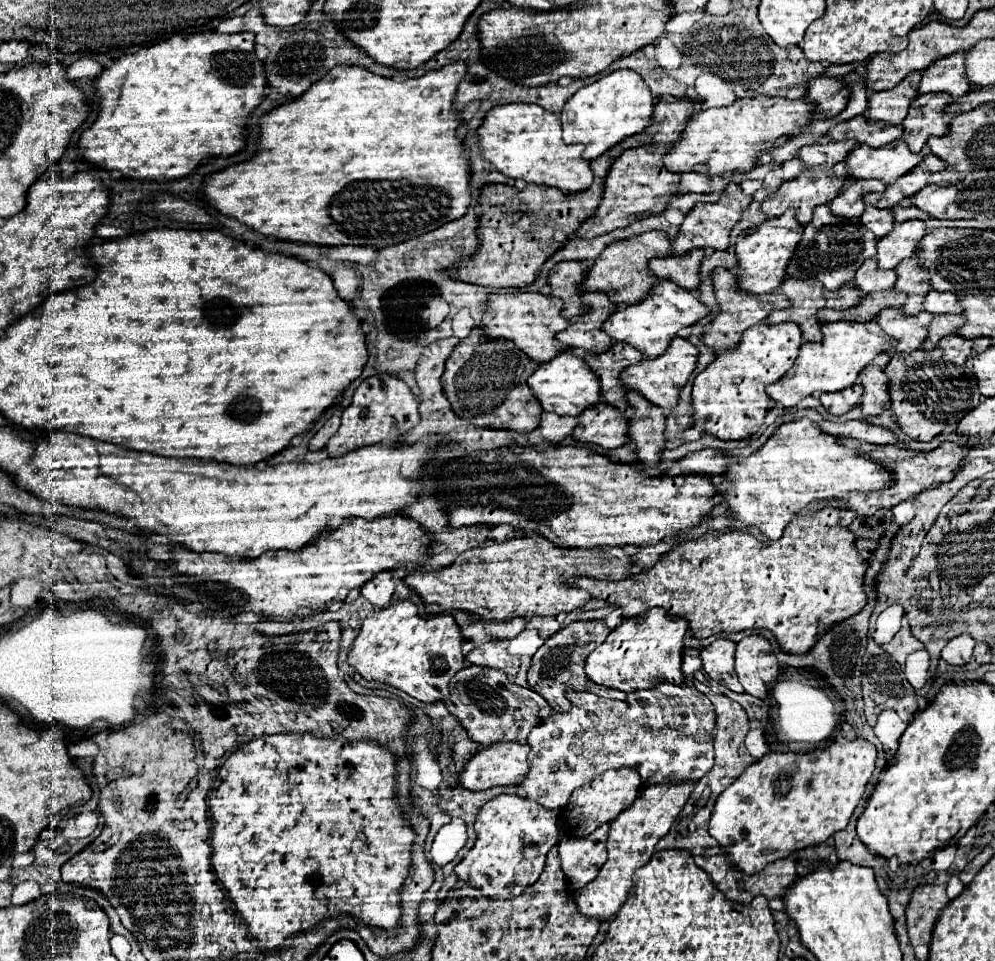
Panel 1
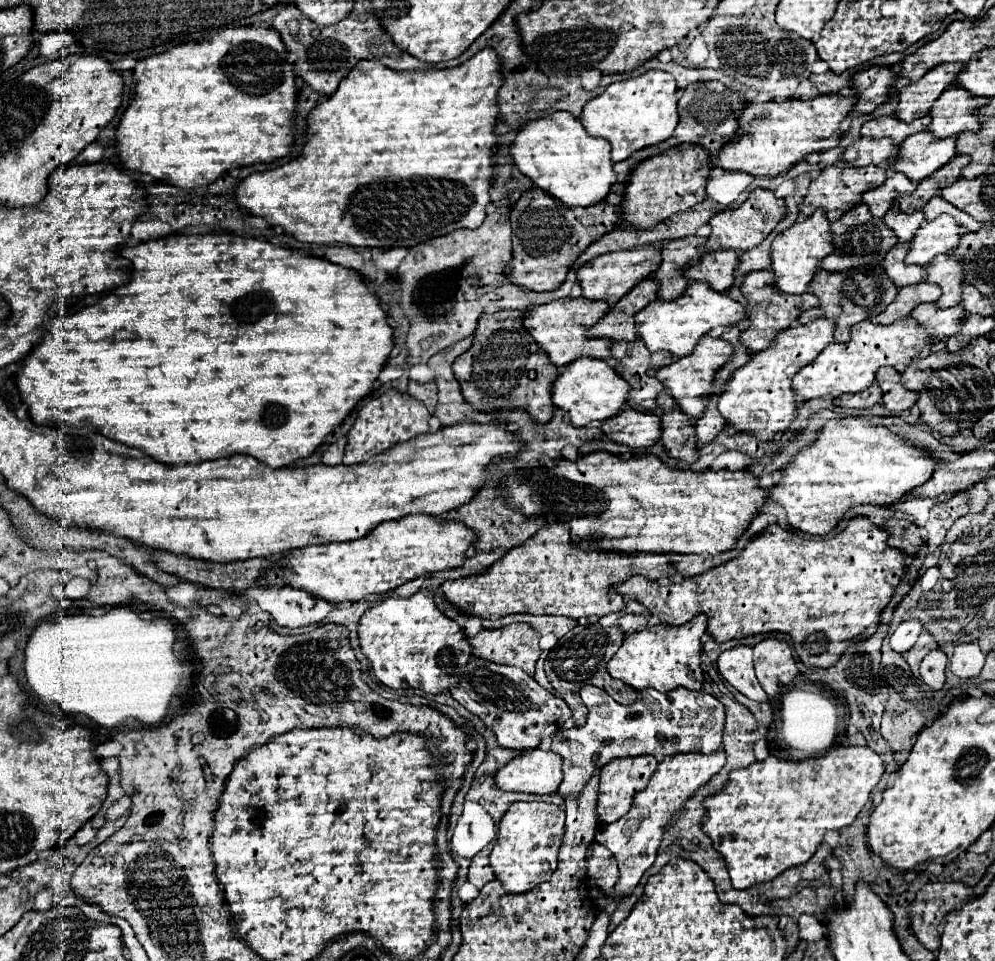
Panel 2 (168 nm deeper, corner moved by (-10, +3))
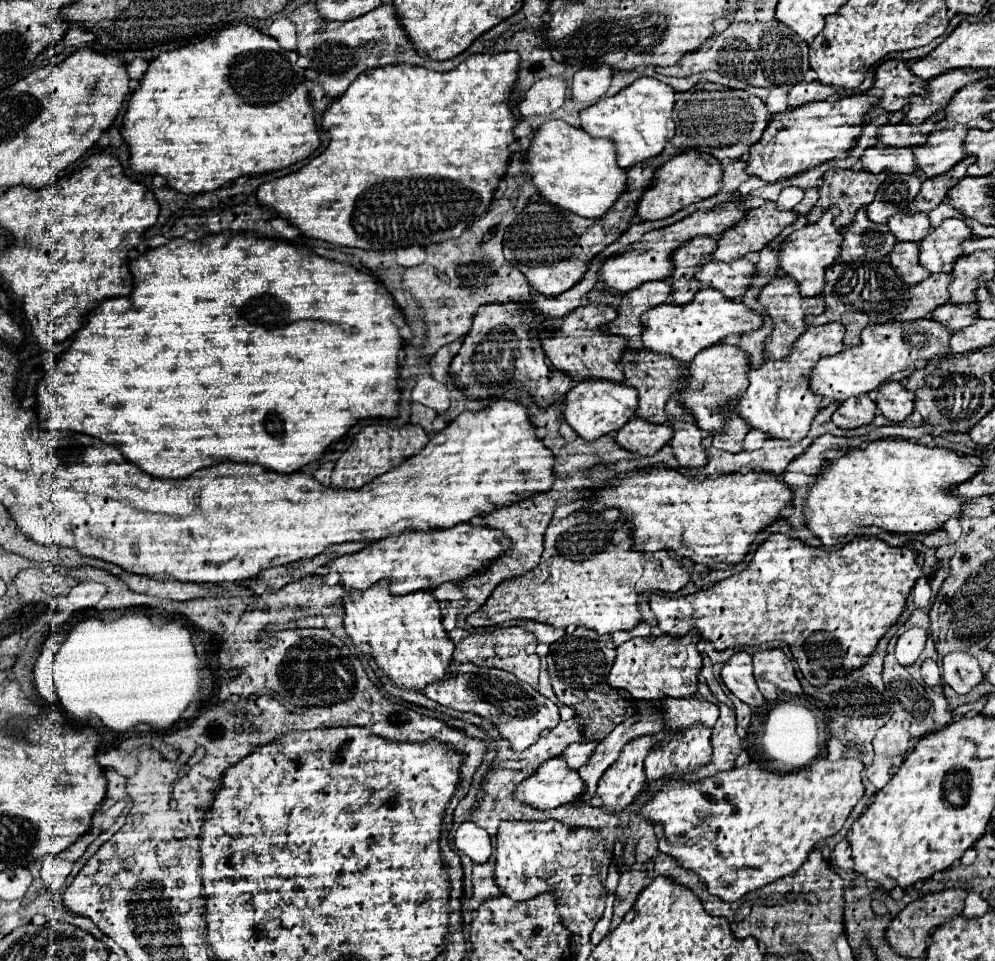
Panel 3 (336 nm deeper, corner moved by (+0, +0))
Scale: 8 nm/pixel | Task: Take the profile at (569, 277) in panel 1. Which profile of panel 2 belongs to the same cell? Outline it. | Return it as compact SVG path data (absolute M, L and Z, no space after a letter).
M640 246L640 248L602 254L578 270L582 292L590 300L604 300L610 306L614 306L626 292L634 288L634 284L642 282L644 278L650 278L658 270L660 256L662 256L660 246Z

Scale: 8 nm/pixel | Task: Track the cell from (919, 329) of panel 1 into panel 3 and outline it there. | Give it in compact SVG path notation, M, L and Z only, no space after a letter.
M966 303L966 305L940 305L938 309L934 309L930 313L930 319L944 325L948 331L958 331L964 329L968 325L972 325L972 321L978 317L976 313L976 305L974 303Z

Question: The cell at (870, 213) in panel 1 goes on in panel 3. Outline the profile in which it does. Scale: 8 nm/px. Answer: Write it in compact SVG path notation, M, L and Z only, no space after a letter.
M896 213L888 219L888 227L898 241L920 241L930 231L930 223L924 213Z

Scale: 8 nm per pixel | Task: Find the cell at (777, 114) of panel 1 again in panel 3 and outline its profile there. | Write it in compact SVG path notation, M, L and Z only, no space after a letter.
M860 93L860 95L842 97L838 101L812 101L800 107L786 109L782 113L774 113L770 125L780 129L776 129L772 141L768 143L770 153L760 155L756 151L750 151L746 159L746 173L760 177L762 181L774 183L780 177L788 179L828 159L844 155L850 147L854 147L854 141L860 137L864 125L862 115L868 113L874 107L874 103L876 103L874 95Z

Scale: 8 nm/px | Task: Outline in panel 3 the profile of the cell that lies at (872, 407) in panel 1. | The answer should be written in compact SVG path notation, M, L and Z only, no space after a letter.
M888 381L880 385L876 391L876 405L880 413L890 421L904 421L912 409L914 409L914 395L910 391L904 391L902 383Z

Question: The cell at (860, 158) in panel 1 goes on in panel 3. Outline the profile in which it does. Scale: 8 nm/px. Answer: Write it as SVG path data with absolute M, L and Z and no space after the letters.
M952 127L944 131L934 131L934 143L912 147L916 159L916 175L920 179L936 177L952 169L962 157L962 141L968 127Z

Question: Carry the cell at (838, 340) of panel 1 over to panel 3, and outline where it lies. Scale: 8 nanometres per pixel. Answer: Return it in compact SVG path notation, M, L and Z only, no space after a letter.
M930 319L916 321L890 321L882 325L866 325L862 329L862 343L850 349L844 349L836 355L820 359L810 371L810 391L828 399L828 401L846 401L868 391L878 389L894 373L916 365L918 361L930 361L948 353L948 339L952 333L944 331L938 323Z

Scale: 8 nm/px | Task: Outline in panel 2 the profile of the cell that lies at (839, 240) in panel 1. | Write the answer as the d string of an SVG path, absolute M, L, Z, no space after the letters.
M866 204L854 206L852 212L846 212L838 222L834 222L832 236L834 236L836 248L820 264L822 270L830 270L830 272L840 272L840 270L848 270L848 268L856 268L864 264L882 264L886 252L898 242L898 236L894 236L894 232L884 224L884 220L874 218Z

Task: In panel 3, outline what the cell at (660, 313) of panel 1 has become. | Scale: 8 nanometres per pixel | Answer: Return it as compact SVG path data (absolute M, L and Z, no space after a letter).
M702 287L694 299L686 305L658 305L648 309L642 317L642 345L652 353L668 353L676 361L690 363L694 355L710 345L720 343L728 335L742 335L752 329L758 329L762 323L762 315L750 311L740 301L730 301L720 295L716 289Z

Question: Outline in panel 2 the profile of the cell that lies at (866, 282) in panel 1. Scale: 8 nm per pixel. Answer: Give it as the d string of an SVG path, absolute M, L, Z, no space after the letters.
M900 244L900 246L894 246L886 254L886 258L884 258L884 270L886 270L886 274L900 288L908 286L908 284L918 284L918 282L926 280L926 270L922 266L908 266L904 262L906 252L908 252L908 244Z

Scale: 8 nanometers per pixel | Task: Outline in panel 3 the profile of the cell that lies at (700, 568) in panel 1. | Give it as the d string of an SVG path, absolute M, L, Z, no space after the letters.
M770 533L770 537L758 545L754 559L744 571L686 597L652 593L648 605L664 633L686 635L690 629L698 629L716 651L740 645L758 647L770 641L784 641L792 649L804 679L810 685L820 687L836 671L848 669L848 663L860 663L864 655L870 655L886 629L896 623L910 589L916 579L922 577L922 567L916 563L916 555L918 553L908 547L890 547L884 541L866 535L856 535L842 549L832 551L811 547L788 535Z

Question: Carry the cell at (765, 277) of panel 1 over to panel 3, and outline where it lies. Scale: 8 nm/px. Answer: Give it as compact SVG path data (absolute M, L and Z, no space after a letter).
M830 207L828 211L824 211L824 215L816 223L808 223L806 227L794 231L778 249L780 269L798 283L802 297L814 297L814 295L822 293L824 271L834 263L838 249L840 249L840 243L842 243L840 231L832 225L832 219L838 213L840 213L838 207Z

